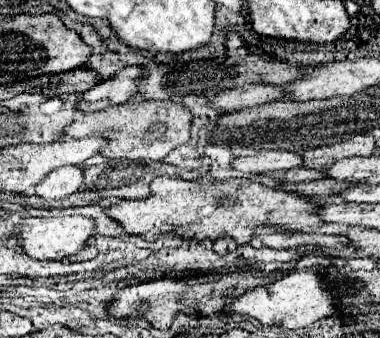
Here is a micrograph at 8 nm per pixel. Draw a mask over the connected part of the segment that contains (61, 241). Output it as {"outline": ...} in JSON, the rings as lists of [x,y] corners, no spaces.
{"outline":[[[68,215],[68,217],[28,217],[22,223],[22,233],[18,237],[22,249],[32,259],[64,259],[76,255],[88,245],[88,239],[96,231],[96,219],[84,215]]]}

